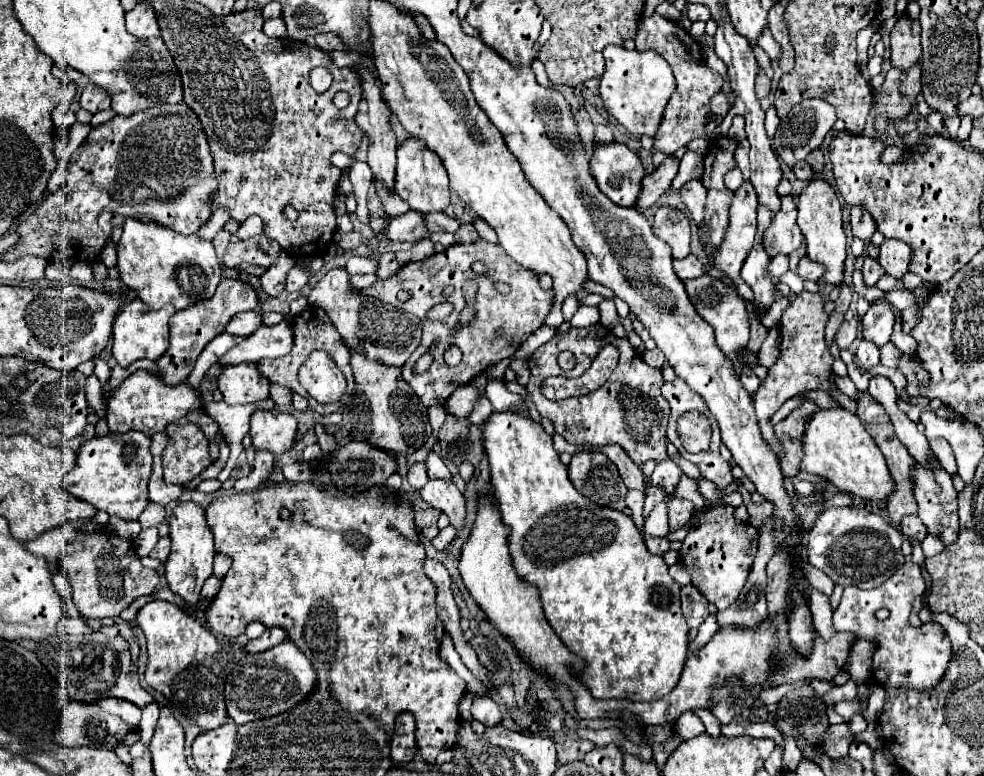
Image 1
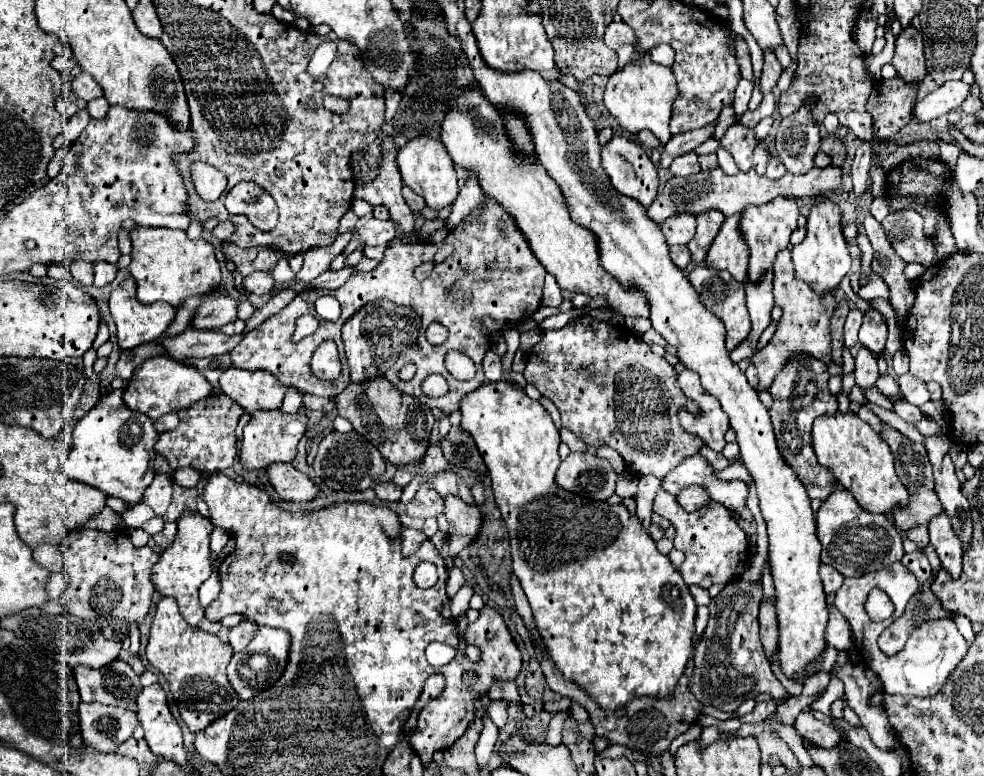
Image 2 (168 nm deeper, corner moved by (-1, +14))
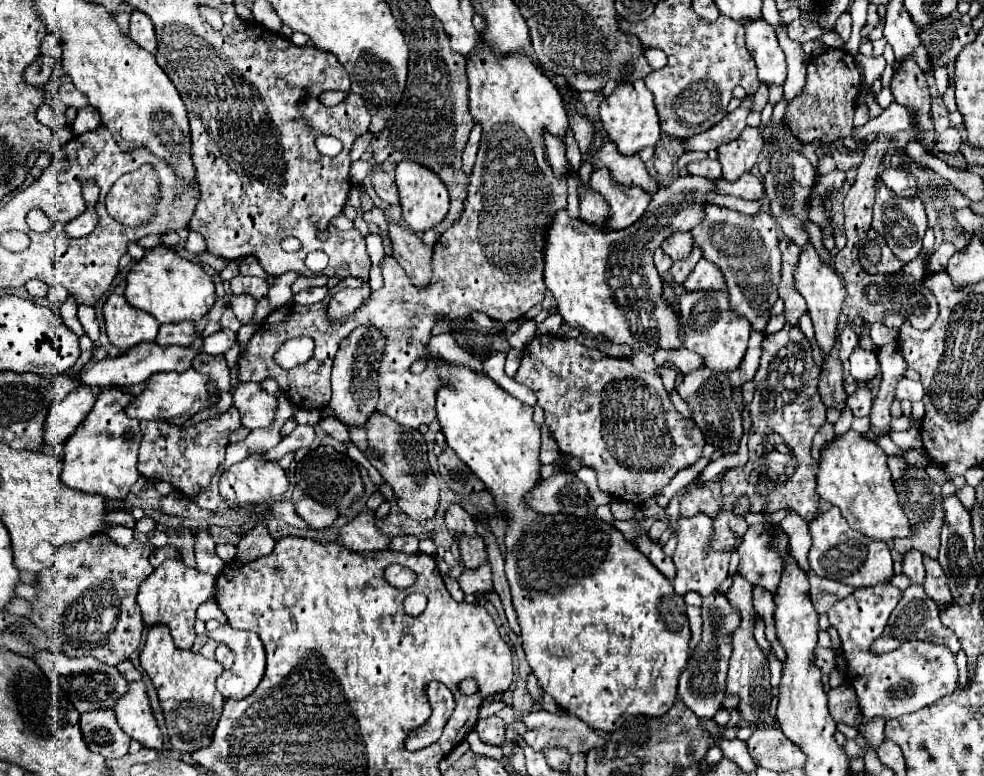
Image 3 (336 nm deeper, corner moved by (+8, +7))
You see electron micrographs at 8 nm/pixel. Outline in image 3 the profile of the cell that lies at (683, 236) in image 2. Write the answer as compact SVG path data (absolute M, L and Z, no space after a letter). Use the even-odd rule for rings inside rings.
M673 233L671 237L667 237L661 245L661 249L673 259L685 259L689 255L689 251L693 249L693 237L691 233Z

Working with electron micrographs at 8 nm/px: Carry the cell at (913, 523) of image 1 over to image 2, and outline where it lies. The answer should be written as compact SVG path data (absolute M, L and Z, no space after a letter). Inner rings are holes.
M926 526L912 528L912 530L906 532L906 536L908 536L912 542L916 542L916 546L918 546L920 552L924 552L924 548L928 546L928 528L926 528Z

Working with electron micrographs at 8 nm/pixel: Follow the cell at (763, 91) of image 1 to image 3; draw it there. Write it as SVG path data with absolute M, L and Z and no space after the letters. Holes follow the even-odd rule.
M761 83L759 89L757 89L757 93L753 95L751 111L761 111L765 107L765 103L767 103L767 87L765 87L765 83Z

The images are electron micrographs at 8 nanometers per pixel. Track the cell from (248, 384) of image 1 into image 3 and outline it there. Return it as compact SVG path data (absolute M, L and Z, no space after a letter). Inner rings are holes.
M237 383L231 387L233 405L241 413L241 425L247 429L269 427L273 421L277 399L263 391L261 383Z

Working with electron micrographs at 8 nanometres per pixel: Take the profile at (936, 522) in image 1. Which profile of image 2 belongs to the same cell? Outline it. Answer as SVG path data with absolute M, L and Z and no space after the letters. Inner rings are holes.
M940 514L930 520L930 544L934 546L942 568L950 574L950 578L958 578L962 574L962 544L950 526L950 518Z

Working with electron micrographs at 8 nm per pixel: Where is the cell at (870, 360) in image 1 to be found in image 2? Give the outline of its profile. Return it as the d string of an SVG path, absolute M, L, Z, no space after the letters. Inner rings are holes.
M860 348L858 356L856 356L856 370L854 370L854 376L856 376L856 384L862 388L862 390L868 390L868 388L874 388L876 380L878 380L878 364L876 364L876 356L872 352L868 352L866 348Z

